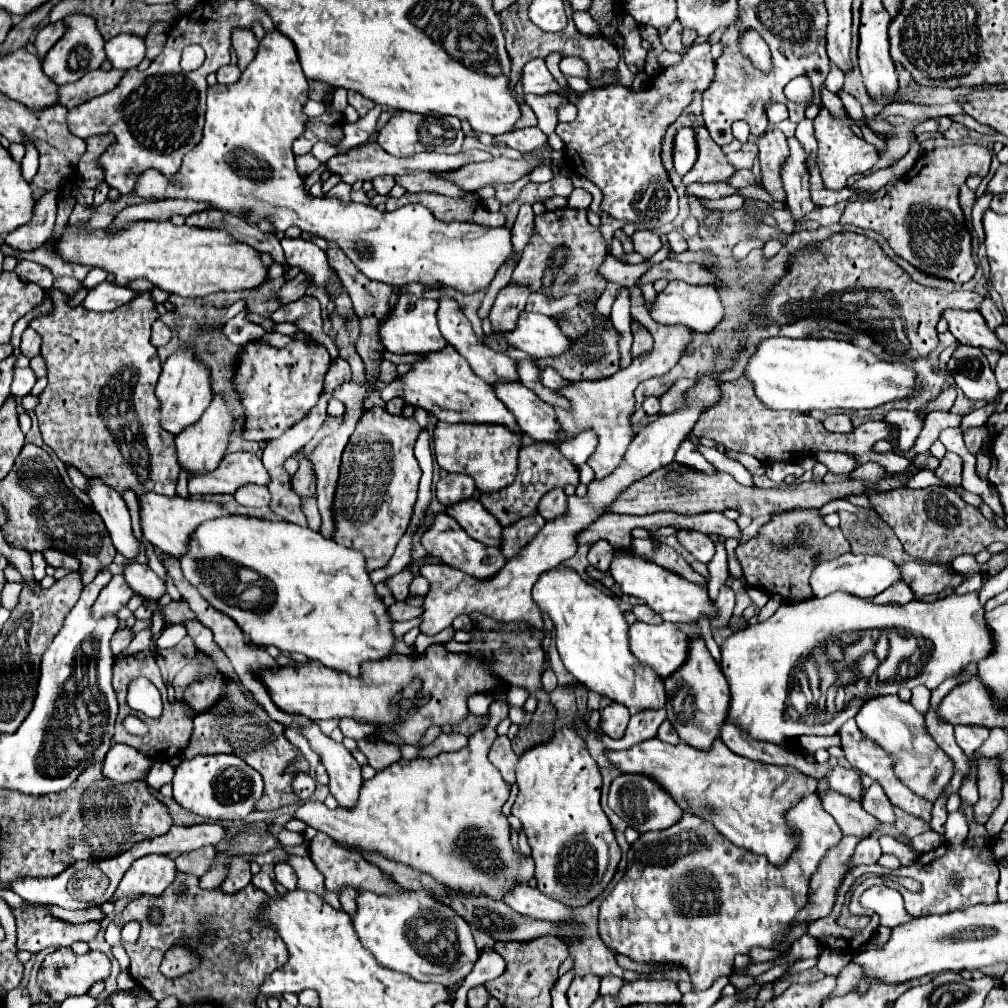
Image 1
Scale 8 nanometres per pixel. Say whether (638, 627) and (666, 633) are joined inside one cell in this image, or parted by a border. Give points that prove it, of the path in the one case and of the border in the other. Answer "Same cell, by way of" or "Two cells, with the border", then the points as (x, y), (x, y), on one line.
Same cell, by way of (651, 638)

